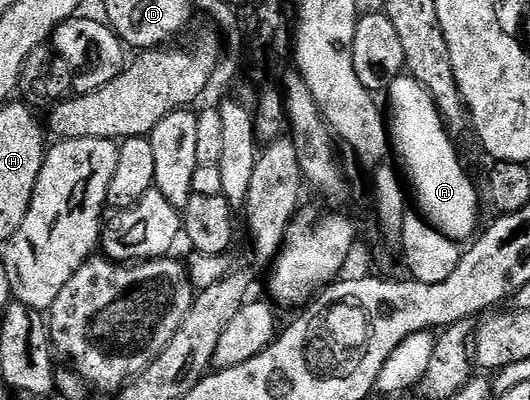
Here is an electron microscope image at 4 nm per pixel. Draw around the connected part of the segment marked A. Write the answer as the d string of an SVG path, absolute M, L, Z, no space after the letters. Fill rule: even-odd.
M405 73L389 85L386 98L386 131L390 136L390 147L393 152L396 150L395 158L402 164L411 194L412 191L416 194L419 214L445 237L455 241L471 240L481 226L482 195L480 197L476 192L476 187L456 152L457 140L448 134L444 118L434 105L434 97L430 97L426 88Z

